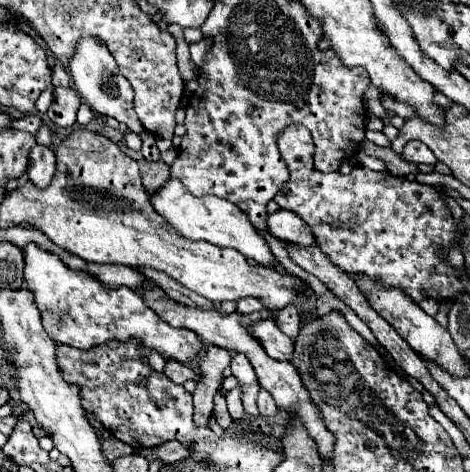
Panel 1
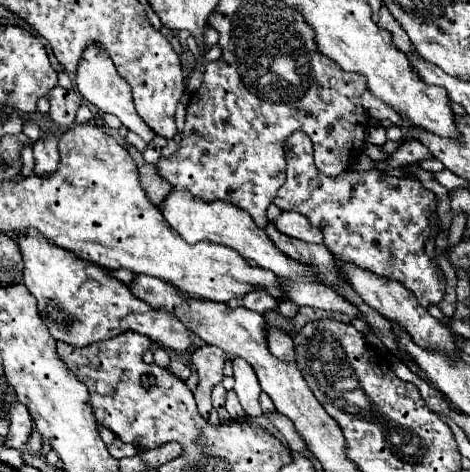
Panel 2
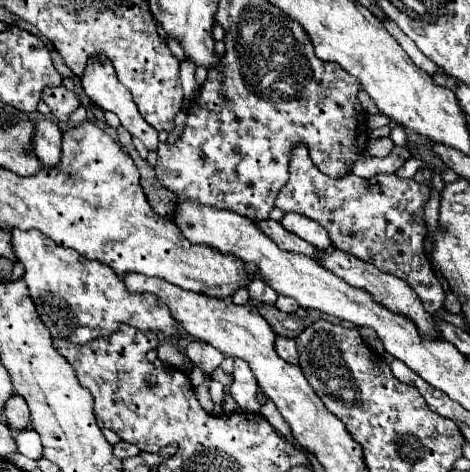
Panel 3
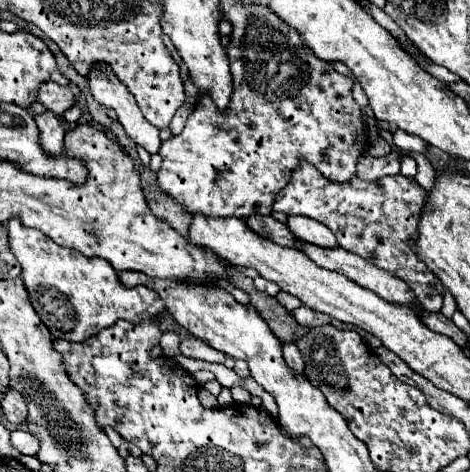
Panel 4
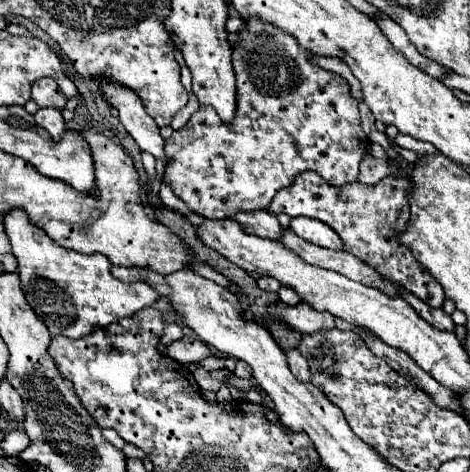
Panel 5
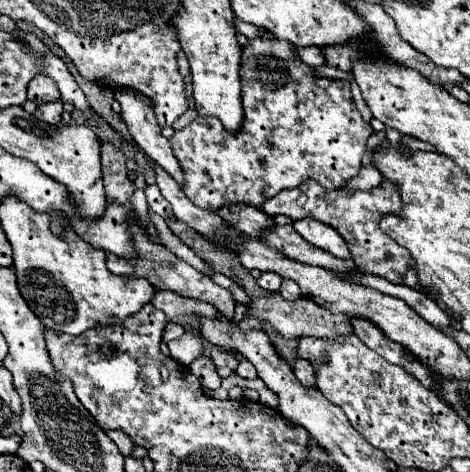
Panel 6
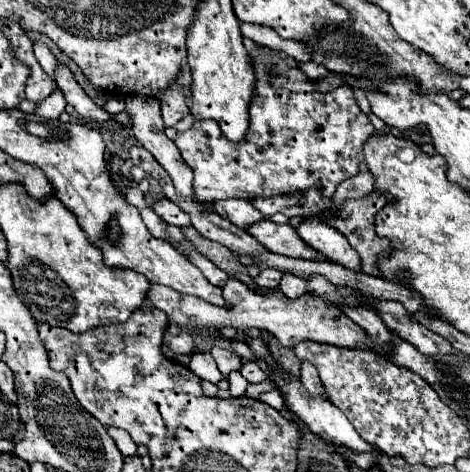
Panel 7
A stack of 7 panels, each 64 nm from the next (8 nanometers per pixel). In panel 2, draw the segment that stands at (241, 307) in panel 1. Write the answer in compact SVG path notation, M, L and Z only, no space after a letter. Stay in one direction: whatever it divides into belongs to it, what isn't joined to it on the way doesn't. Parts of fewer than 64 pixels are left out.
M252 290L250 294L244 296L242 306L248 308L248 310L264 314L266 310L274 310L276 308L276 300L272 296L268 296L268 292L264 292L264 290Z

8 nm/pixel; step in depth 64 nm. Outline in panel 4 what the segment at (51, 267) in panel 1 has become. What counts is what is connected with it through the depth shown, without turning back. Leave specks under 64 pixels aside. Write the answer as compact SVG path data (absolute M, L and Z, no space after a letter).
M18 220L8 222L10 250L22 264L22 280L40 320L50 328L54 338L84 342L100 330L110 328L116 320L140 324L142 320L160 320L166 306L150 288L124 288L116 270L100 258L86 258L76 250L54 244L40 230L24 228Z

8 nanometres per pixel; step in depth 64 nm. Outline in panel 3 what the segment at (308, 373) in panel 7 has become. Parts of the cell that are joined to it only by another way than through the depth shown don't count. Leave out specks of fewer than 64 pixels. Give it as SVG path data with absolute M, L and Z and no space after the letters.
M276 336L274 350L278 352L278 356L280 356L280 358L288 360L290 364L298 364L298 352L296 352L296 346L294 346L294 340L292 340L292 338Z

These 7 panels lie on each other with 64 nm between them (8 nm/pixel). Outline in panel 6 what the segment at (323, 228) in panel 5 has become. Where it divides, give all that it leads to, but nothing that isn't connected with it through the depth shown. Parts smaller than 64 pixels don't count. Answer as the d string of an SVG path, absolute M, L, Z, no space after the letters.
M302 218L302 220L294 220L292 226L306 242L314 244L316 248L324 248L326 252L340 258L350 258L344 238L334 228L328 228L328 224L320 224L318 220L312 218Z

